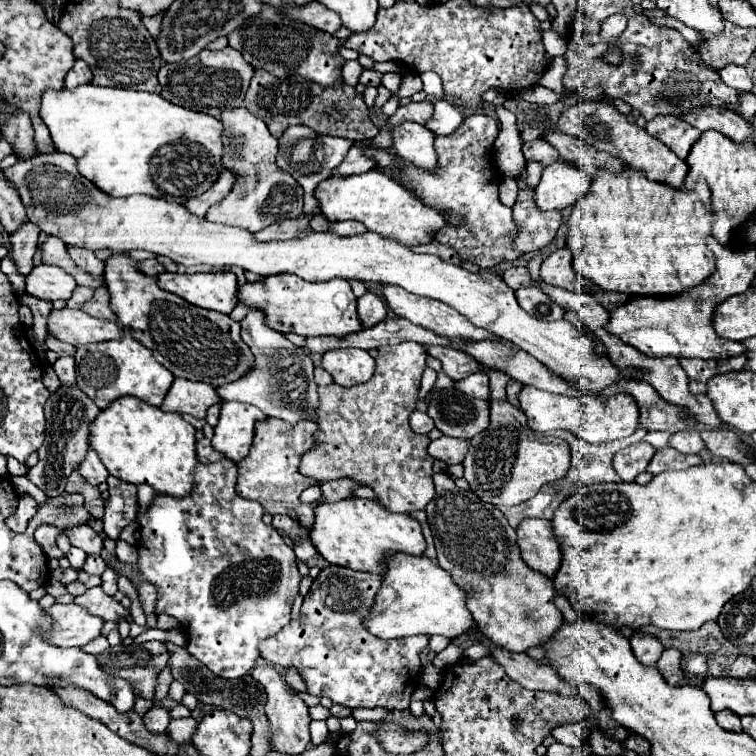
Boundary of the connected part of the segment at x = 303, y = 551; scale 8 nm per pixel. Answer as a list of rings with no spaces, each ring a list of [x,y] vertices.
[[[309,539],[295,541],[295,543],[293,543],[293,549],[295,549],[297,559],[301,559],[301,561],[307,561],[307,559],[311,559],[311,557],[317,553],[317,551],[315,551],[315,547],[309,543]]]

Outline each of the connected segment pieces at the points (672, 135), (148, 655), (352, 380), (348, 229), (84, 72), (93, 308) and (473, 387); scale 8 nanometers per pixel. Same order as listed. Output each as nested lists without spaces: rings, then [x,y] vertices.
[[[659,115],[657,119],[647,121],[645,129],[649,135],[661,139],[681,159],[689,155],[691,145],[697,141],[697,135],[701,135],[695,127],[689,127],[685,121],[671,115]]]
[[[161,641],[149,643],[133,643],[133,645],[117,645],[105,649],[97,655],[101,669],[111,675],[131,683],[133,691],[143,699],[153,699],[157,673],[165,669],[169,661],[167,647]]]
[[[337,349],[323,355],[323,367],[331,373],[333,383],[351,387],[373,377],[375,359],[361,349]]]
[[[337,221],[337,223],[331,223],[331,229],[333,233],[341,235],[341,237],[349,237],[349,235],[361,235],[365,233],[365,225],[359,223],[359,221]]]
[[[75,61],[75,65],[73,65],[73,69],[67,73],[67,77],[65,77],[65,87],[67,89],[73,89],[73,87],[77,87],[77,85],[85,85],[85,83],[91,83],[91,79],[93,79],[93,75],[91,75],[91,69],[87,67],[87,63],[85,61]]]
[[[101,287],[95,291],[93,299],[85,303],[83,307],[89,315],[109,315],[109,321],[117,321],[117,315],[109,307],[109,291],[107,287]]]
[[[483,371],[473,373],[473,375],[457,381],[455,387],[457,387],[459,391],[463,391],[465,395],[471,395],[471,397],[477,397],[477,399],[483,399],[483,401],[489,401],[489,399],[491,399],[489,377],[487,377]]]

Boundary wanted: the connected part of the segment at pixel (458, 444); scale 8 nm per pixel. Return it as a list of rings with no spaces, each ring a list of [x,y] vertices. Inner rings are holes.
[[[445,435],[429,443],[429,455],[433,459],[439,459],[439,461],[447,463],[447,465],[463,463],[467,449],[469,449],[469,441],[455,439],[455,437],[445,437]]]

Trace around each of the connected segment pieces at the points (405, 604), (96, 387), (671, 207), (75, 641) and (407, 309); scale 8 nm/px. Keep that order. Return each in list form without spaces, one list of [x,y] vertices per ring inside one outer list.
[[[407,553],[389,555],[385,561],[385,573],[381,575],[381,589],[375,595],[373,607],[365,617],[365,627],[373,635],[381,639],[397,639],[409,635],[443,635],[455,639],[469,629],[473,629],[475,621],[465,607],[465,593],[445,575],[445,571],[427,559],[411,557]]]
[[[123,327],[121,339],[89,343],[89,345],[77,347],[75,361],[77,361],[77,385],[101,409],[109,407],[109,403],[121,395],[135,395],[135,397],[159,407],[175,379],[171,375],[171,371],[167,371],[153,359],[151,351],[147,347],[143,347],[141,343],[135,343],[131,339],[131,335],[125,327]]]
[[[599,167],[593,175],[589,193],[573,207],[569,217],[567,245],[573,257],[573,269],[607,291],[627,295],[679,295],[697,283],[703,283],[715,271],[715,257],[705,237],[711,233],[711,191],[703,179],[693,191],[667,187],[645,177],[643,171],[623,167],[621,173]]]
[[[55,603],[53,607],[45,609],[45,613],[51,617],[47,639],[57,647],[81,647],[101,635],[103,621],[95,615],[89,615],[75,603]]]
[[[381,285],[381,293],[383,293],[383,299],[387,301],[389,309],[403,317],[403,319],[409,319],[421,327],[427,327],[431,331],[435,331],[437,335],[445,335],[445,337],[459,337],[459,339],[475,339],[475,341],[481,341],[481,339],[489,339],[489,337],[495,337],[491,335],[489,331],[485,329],[479,329],[475,327],[469,319],[465,319],[459,311],[455,311],[453,307],[441,303],[441,301],[435,301],[435,299],[429,299],[429,297],[419,297],[419,295],[413,295],[409,291],[405,291],[403,287],[397,287],[397,285]]]

